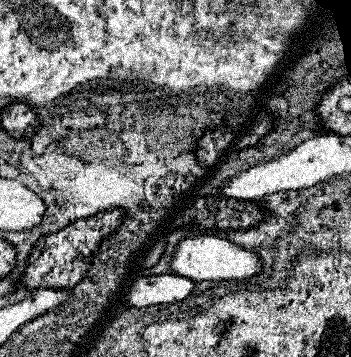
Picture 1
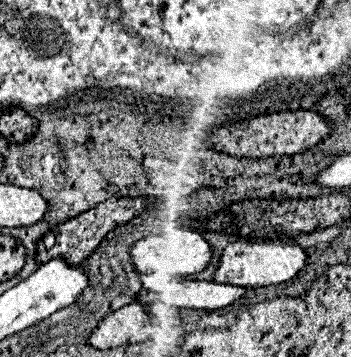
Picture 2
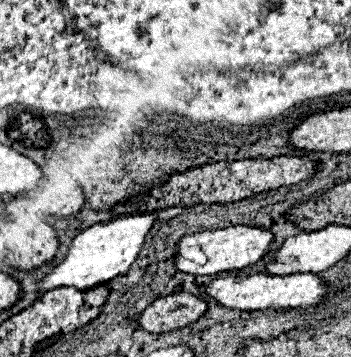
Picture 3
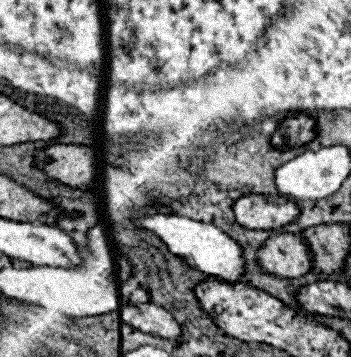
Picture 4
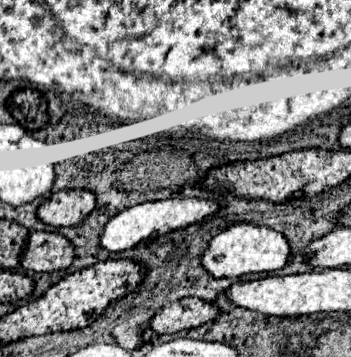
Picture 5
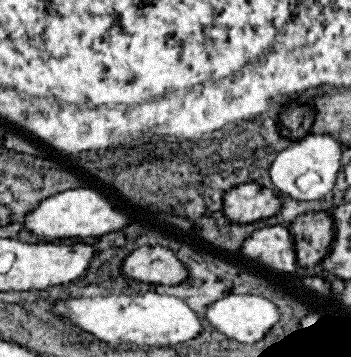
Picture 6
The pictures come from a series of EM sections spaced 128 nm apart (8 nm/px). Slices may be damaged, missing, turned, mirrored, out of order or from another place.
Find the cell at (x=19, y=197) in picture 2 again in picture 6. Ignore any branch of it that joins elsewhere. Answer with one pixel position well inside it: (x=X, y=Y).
(x=246, y=203)

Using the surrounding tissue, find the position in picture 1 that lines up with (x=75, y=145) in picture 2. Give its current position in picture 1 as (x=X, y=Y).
(x=89, y=149)

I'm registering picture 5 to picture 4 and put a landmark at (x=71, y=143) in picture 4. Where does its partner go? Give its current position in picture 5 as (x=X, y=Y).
(x=293, y=152)

